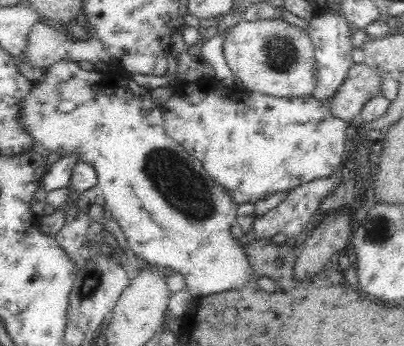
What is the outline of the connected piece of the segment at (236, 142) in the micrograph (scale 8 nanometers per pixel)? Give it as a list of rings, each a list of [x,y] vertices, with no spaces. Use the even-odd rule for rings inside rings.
[[[204,76],[196,82],[185,82],[174,89],[168,102],[160,108],[166,134],[202,164],[208,175],[224,187],[234,203],[255,204],[276,192],[289,191],[336,172],[353,123],[335,118],[329,106],[312,95],[301,98],[272,97],[248,90],[233,92],[232,88],[220,85],[215,77]]]

